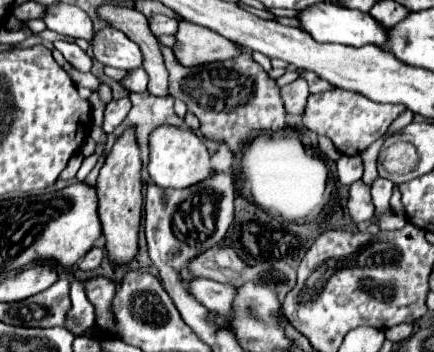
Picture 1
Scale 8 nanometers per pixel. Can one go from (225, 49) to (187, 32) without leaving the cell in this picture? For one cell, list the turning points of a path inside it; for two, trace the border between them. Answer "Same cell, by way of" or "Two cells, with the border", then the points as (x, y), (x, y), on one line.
Same cell, by way of (208, 37)

